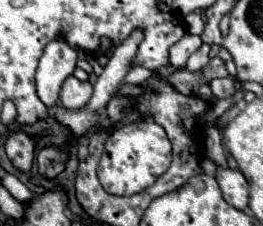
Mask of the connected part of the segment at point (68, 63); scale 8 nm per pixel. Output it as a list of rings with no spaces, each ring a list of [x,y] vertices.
[[[54,39],[44,49],[36,69],[36,95],[46,107],[54,107],[58,101],[60,87],[66,77],[76,69],[76,49],[72,49],[64,39]]]

